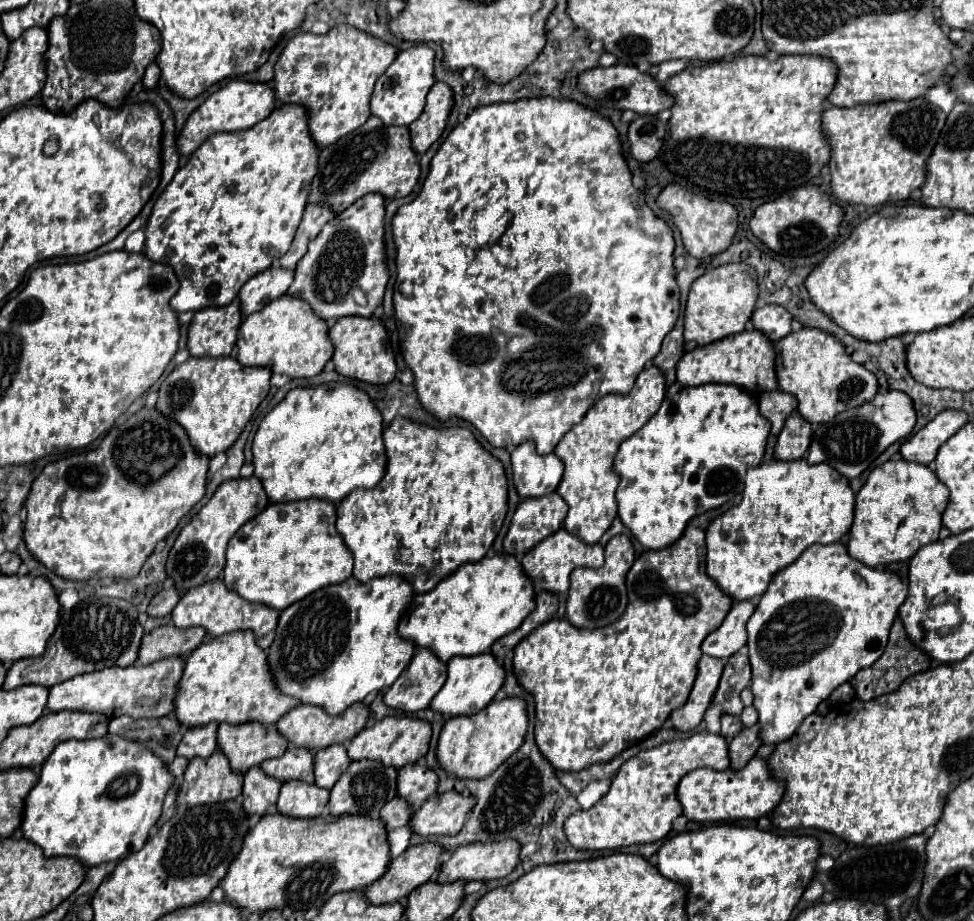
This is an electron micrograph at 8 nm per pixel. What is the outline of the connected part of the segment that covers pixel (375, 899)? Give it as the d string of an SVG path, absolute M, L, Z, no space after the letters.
M423 842L417 846L407 848L401 856L393 858L387 866L387 872L375 880L367 890L365 890L365 898L369 904L387 904L387 902L401 902L409 896L411 890L415 890L417 886L429 882L433 878L433 874L439 868L439 854L441 854L441 846L431 844L431 842Z

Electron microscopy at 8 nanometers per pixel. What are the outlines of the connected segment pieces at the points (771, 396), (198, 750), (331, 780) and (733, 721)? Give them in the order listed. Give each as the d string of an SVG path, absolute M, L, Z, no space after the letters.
M781 390L765 392L759 398L759 410L761 416L765 416L771 422L771 434L777 436L785 424L785 420L791 416L791 412L797 408L797 400Z
M217 722L209 726L187 730L177 748L177 756L183 756L187 760L193 760L197 756L207 758L215 750L217 750Z
M333 744L329 748L323 748L315 754L315 784L321 788L333 788L337 778L347 770L349 766L347 750L341 744Z
M723 714L721 716L721 736L729 742L739 730L743 728L743 724L741 724L741 720L739 720L739 716L727 716L727 714Z

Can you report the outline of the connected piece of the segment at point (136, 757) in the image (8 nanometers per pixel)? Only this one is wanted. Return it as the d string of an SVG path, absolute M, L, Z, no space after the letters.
M103 736L97 740L65 740L61 742L47 762L41 766L39 782L25 798L21 834L25 840L41 846L45 858L71 856L85 868L101 866L111 860L121 860L143 848L149 830L155 826L163 798L173 784L173 776L155 754L135 742L119 736Z

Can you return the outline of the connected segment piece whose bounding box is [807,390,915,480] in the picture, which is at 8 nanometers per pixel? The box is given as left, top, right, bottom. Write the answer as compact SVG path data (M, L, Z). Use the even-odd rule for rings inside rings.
M891 390L887 394L877 394L871 402L853 410L845 410L837 414L831 422L817 426L813 430L807 462L809 464L827 462L841 476L849 480L857 478L887 446L905 438L913 430L913 426L915 426L915 410L907 394L897 390Z

